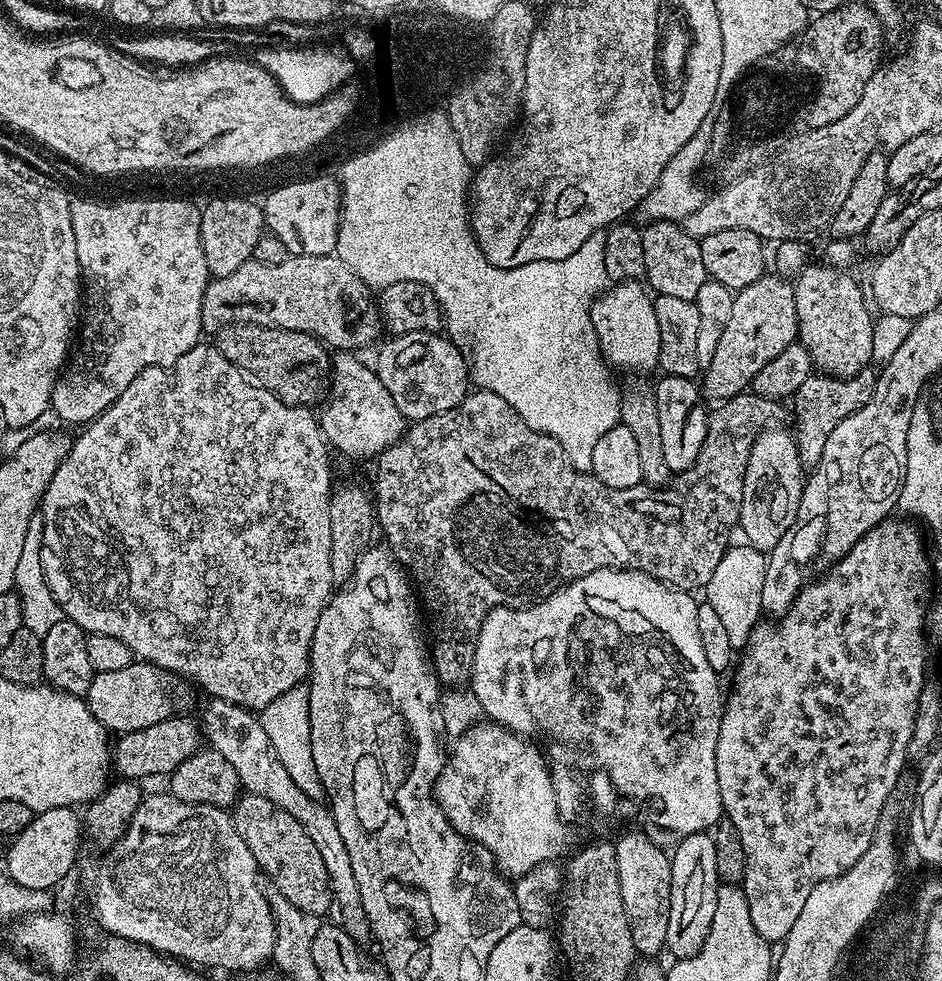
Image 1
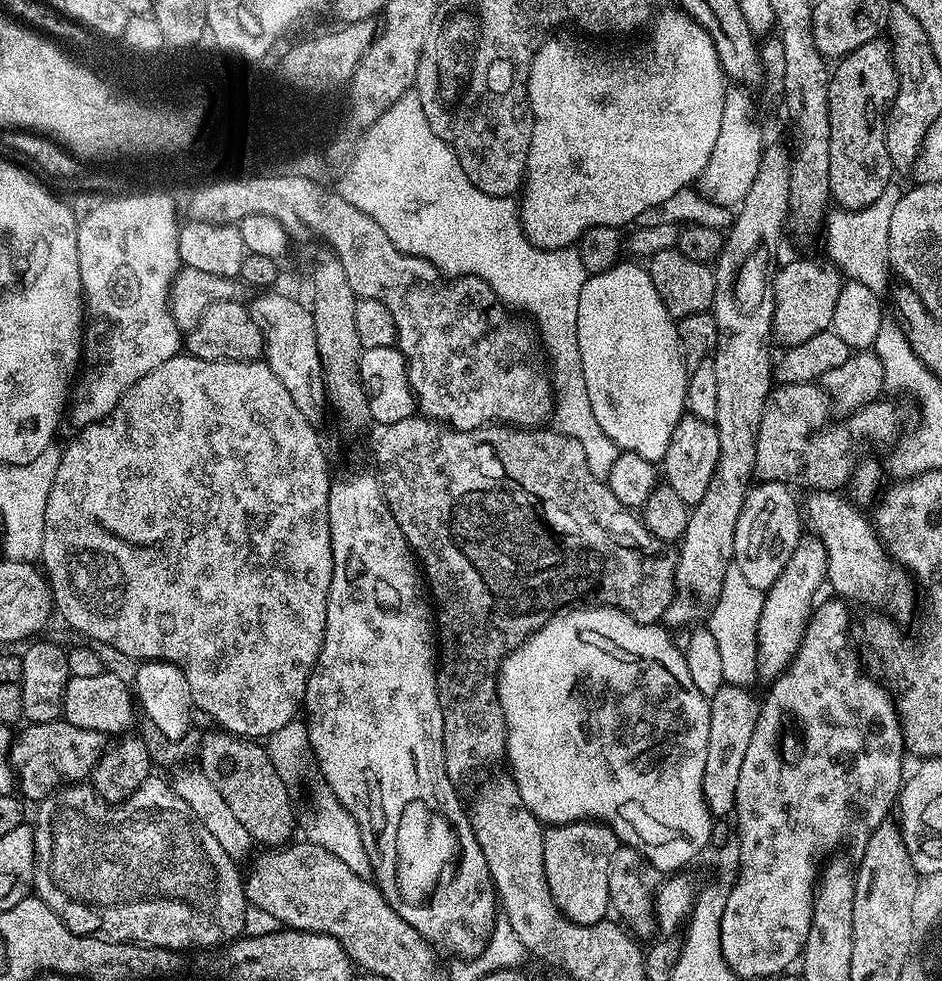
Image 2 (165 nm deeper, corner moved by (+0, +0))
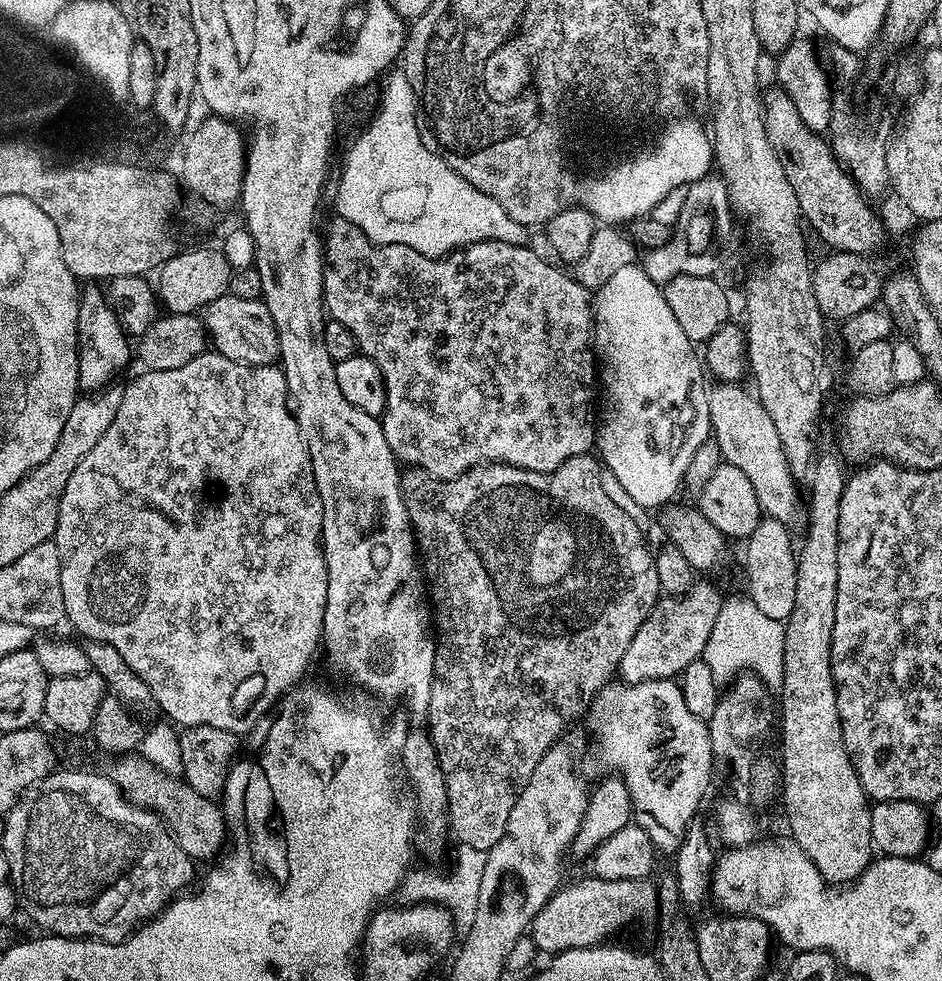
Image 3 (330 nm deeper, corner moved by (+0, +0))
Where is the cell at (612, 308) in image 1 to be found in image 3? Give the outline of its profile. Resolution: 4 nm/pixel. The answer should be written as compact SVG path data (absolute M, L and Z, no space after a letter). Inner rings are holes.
M639 263L622 266L622 270L617 270L616 273L610 274L610 282L606 282L601 288L595 289L592 322L592 343L598 361L598 384L602 389L602 411L598 416L595 442L599 459L602 461L603 467L612 472L614 478L618 478L618 482L622 482L623 488L626 489L626 494L630 494L630 498L634 498L634 502L638 502L638 506L649 510L659 509L661 506L667 505L675 497L672 495L676 491L678 493L681 491L688 460L684 458L676 460L676 455L683 450L684 439L687 438L688 431L696 424L696 415L699 412L701 415L706 408L706 387L704 388L706 372L702 367L697 345L690 338L686 338L686 334L682 331L682 326L678 326L677 320L674 319L674 313L670 311L670 306L664 297L663 287L654 283Z

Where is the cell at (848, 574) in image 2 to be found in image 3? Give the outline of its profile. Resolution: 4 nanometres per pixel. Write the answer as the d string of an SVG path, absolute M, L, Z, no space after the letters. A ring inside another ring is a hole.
M720 382L717 388L707 393L706 417L712 423L711 435L720 447L723 463L738 466L742 474L746 474L750 486L754 486L754 494L758 494L761 513L765 517L781 520L791 525L792 520L801 519L802 492L796 489L798 478L790 470L790 462L782 451L782 441L778 439L778 429L770 419L770 414L756 399L736 382Z

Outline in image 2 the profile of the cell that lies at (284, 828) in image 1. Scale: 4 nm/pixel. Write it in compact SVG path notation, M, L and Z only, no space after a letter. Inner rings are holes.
M212 730L199 737L200 751L198 767L215 785L215 789L226 798L227 805L235 817L246 826L257 845L275 850L287 845L293 839L292 831L297 831L296 812L292 809L292 796L288 793L289 781L283 780L268 757L268 749L263 743L252 738L234 736L223 730Z

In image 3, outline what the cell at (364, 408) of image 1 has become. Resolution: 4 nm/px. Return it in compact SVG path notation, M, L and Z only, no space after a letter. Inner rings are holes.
M225 294L203 309L202 319L208 329L211 347L220 355L239 364L275 365L279 361L278 334L263 299L247 300Z

